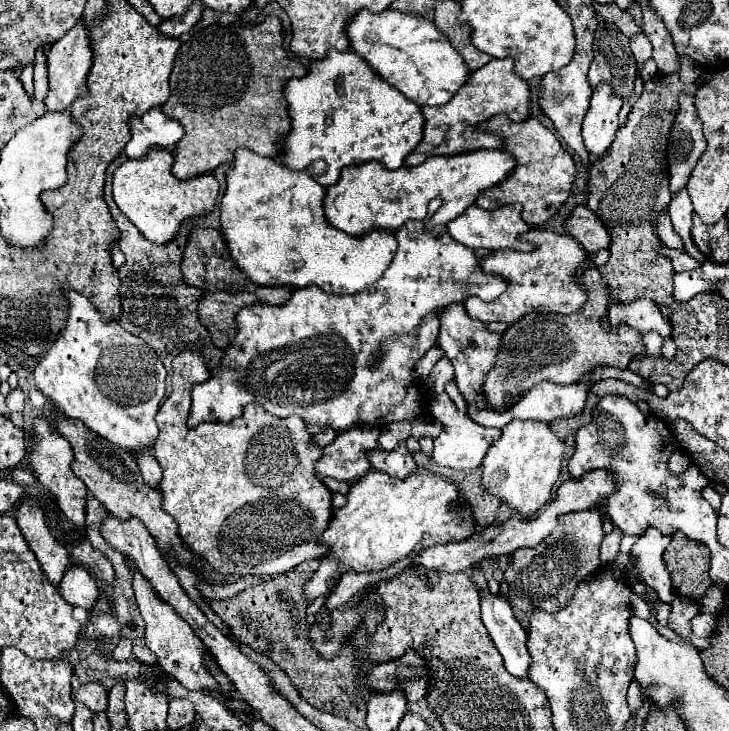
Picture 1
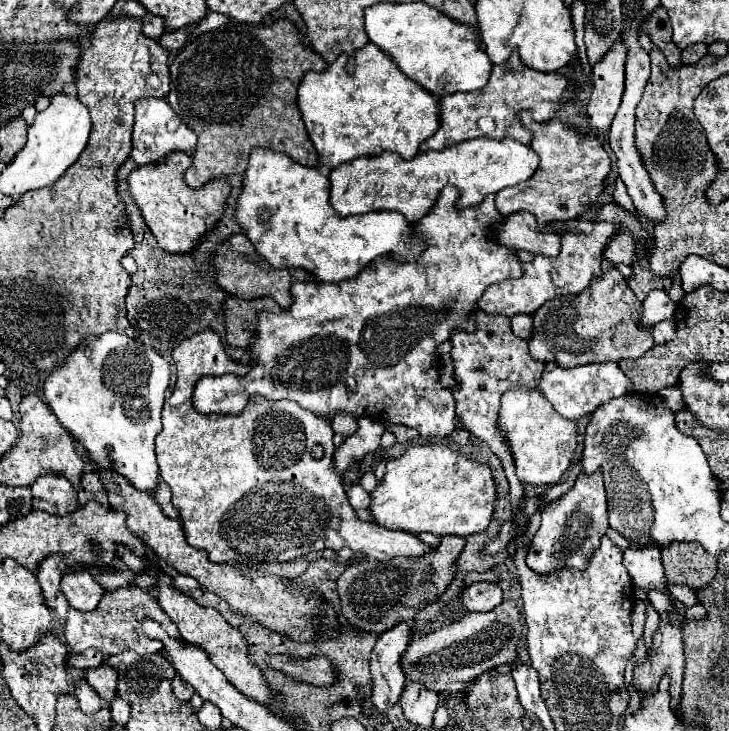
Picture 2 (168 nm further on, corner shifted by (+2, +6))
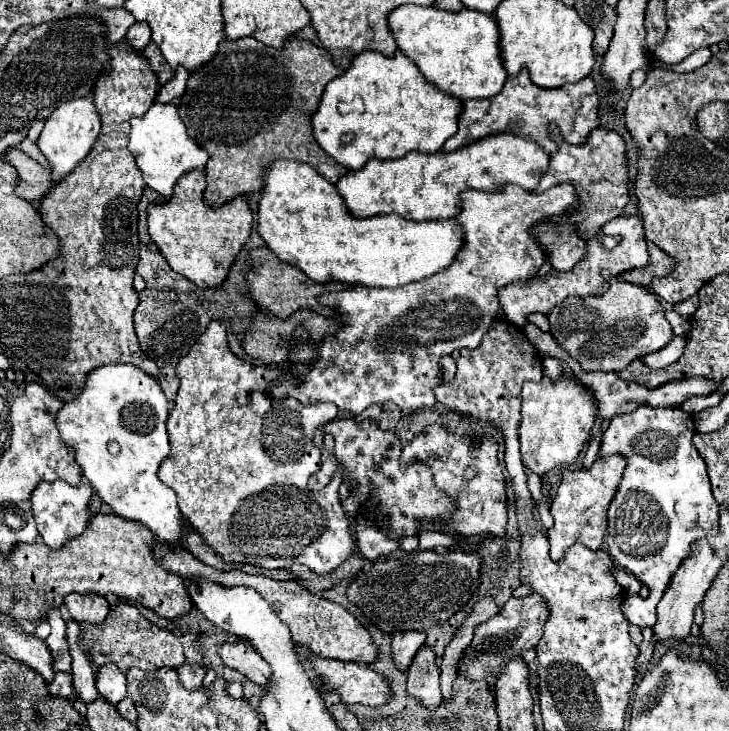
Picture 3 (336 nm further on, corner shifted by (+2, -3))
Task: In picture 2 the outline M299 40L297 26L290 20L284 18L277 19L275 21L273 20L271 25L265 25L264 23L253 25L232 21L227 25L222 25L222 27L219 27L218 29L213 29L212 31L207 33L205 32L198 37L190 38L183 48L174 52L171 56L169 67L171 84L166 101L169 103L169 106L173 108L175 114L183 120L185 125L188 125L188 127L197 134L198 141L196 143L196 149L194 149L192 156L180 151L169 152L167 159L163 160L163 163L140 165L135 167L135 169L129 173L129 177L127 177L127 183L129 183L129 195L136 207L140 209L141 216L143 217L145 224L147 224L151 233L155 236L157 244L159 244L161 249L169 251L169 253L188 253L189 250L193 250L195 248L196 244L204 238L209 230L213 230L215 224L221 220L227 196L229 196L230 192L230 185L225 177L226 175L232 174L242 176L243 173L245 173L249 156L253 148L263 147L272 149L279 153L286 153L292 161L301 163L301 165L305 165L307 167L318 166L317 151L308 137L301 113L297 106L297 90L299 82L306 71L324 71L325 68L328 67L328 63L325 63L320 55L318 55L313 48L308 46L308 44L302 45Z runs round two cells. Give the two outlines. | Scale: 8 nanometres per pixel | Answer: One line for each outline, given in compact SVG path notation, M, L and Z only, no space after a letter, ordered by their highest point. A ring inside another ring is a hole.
M284 18L277 19L275 21L273 20L271 25L265 25L264 23L253 25L232 21L227 25L222 25L222 27L219 27L218 29L213 29L212 31L207 33L205 32L198 37L190 38L183 48L173 53L169 67L171 84L166 101L169 103L169 106L173 108L175 114L183 120L185 125L188 125L188 127L197 134L198 140L196 143L196 149L194 149L192 153L192 165L186 169L183 175L183 179L190 187L201 188L201 186L205 185L207 181L225 178L226 175L236 174L242 176L243 173L245 173L245 169L247 169L251 150L255 147L263 147L272 149L279 153L286 153L292 161L301 163L301 165L305 165L307 167L318 166L317 151L308 137L301 113L297 106L297 90L299 82L306 71L324 71L325 68L328 67L328 63L325 63L320 55L318 55L313 48L308 46L308 44L302 45L299 40L297 26L290 20Z
M169 152L160 164L135 167L129 177L129 195L140 209L145 224L155 236L159 247L169 253L188 253L221 220L229 196L230 185L225 178L207 181L201 188L190 187L183 179L184 172L192 165L188 153Z

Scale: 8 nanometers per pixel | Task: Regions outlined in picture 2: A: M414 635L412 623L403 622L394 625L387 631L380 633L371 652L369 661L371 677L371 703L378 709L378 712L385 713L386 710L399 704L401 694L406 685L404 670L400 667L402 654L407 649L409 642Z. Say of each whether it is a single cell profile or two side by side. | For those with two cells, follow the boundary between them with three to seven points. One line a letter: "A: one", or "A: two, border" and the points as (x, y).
A: one

